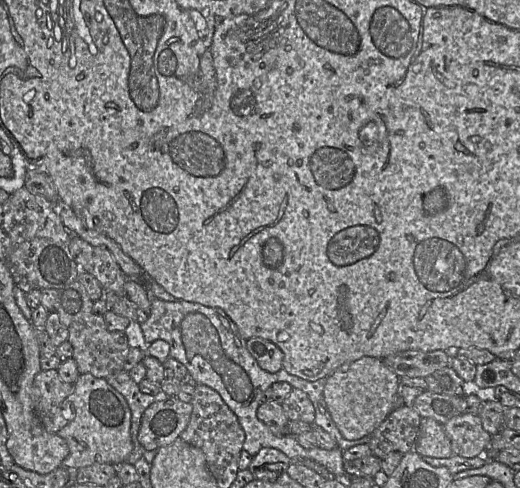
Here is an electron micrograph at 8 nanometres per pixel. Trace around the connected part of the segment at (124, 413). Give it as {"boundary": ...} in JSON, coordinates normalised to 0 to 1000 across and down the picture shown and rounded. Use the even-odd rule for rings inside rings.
{"boundary":[[[173,764],[154,766],[142,785],[142,801],[133,811],[142,838],[142,855],[108,889],[121,898],[133,930],[117,955],[127,961],[152,961],[179,951],[242,949],[256,922],[252,898],[252,840],[238,811],[210,789],[200,775]]]}

